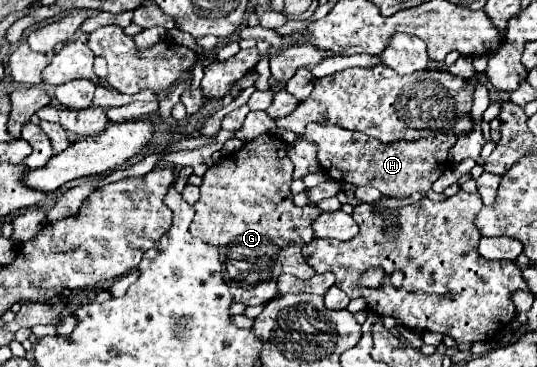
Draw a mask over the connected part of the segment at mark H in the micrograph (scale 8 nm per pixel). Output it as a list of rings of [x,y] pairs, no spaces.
[[[309,124],[303,138],[319,146],[319,162],[331,180],[349,182],[353,186],[373,186],[383,192],[383,196],[391,198],[407,198],[413,192],[429,190],[433,182],[447,170],[447,154],[455,144],[453,134],[439,134],[437,138],[423,138],[417,142],[399,140],[393,144],[383,144],[375,138],[367,138],[367,134],[329,124]]]

